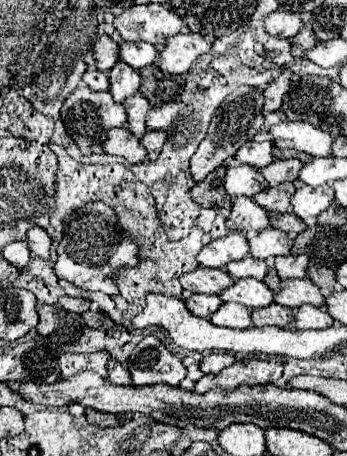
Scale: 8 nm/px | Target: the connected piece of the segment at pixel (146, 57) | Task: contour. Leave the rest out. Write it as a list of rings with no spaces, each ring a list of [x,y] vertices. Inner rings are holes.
[[[122,41],[118,43],[118,57],[138,71],[146,65],[154,65],[154,61],[158,59],[158,49],[142,41]]]

